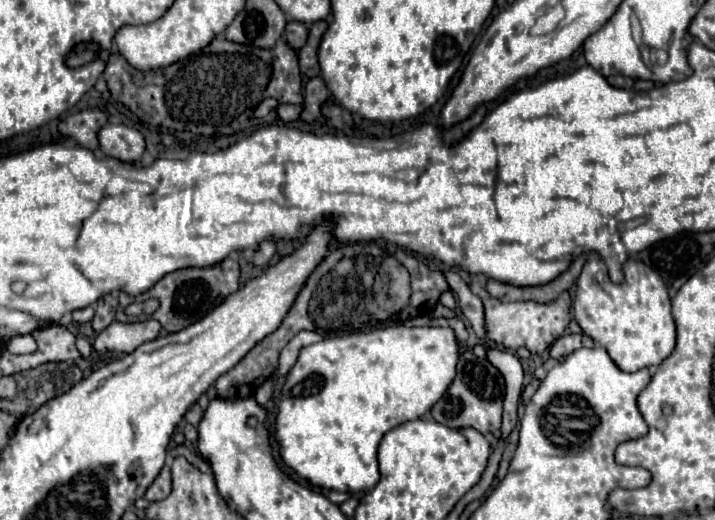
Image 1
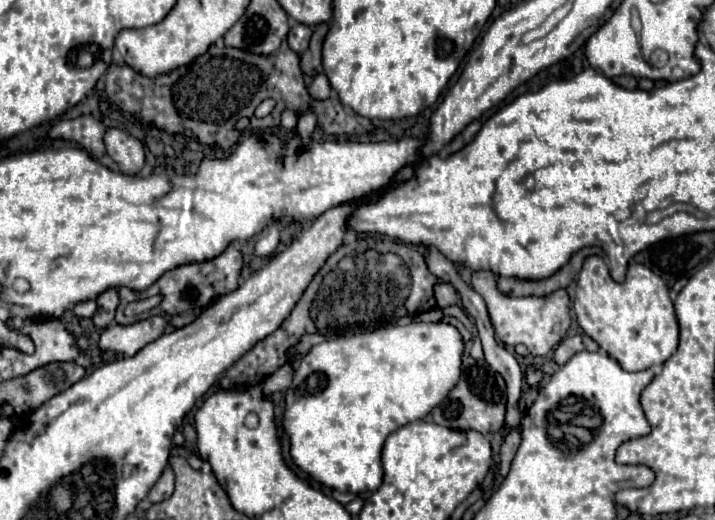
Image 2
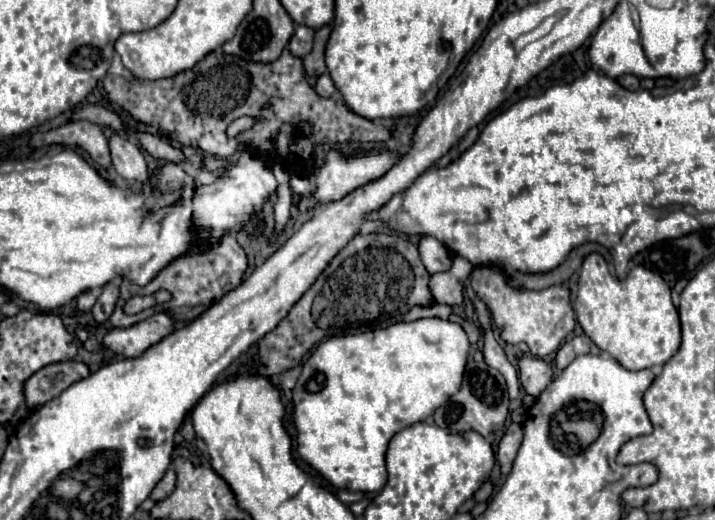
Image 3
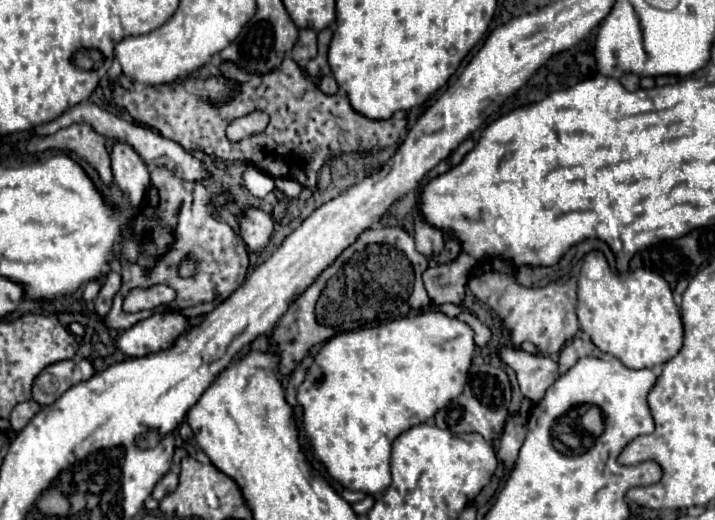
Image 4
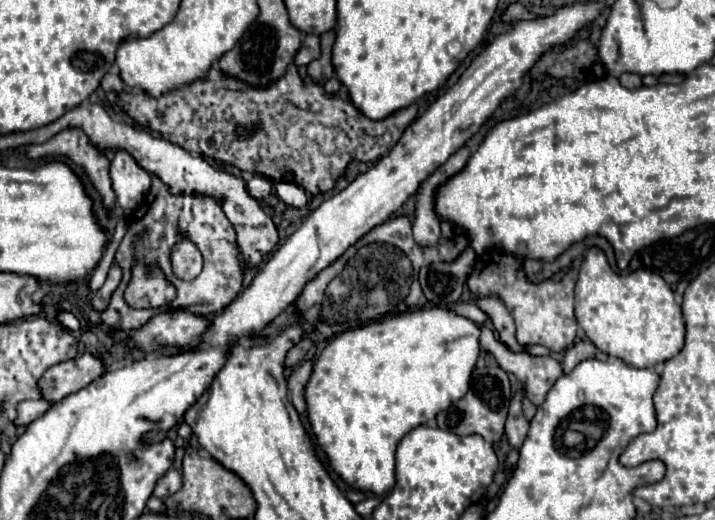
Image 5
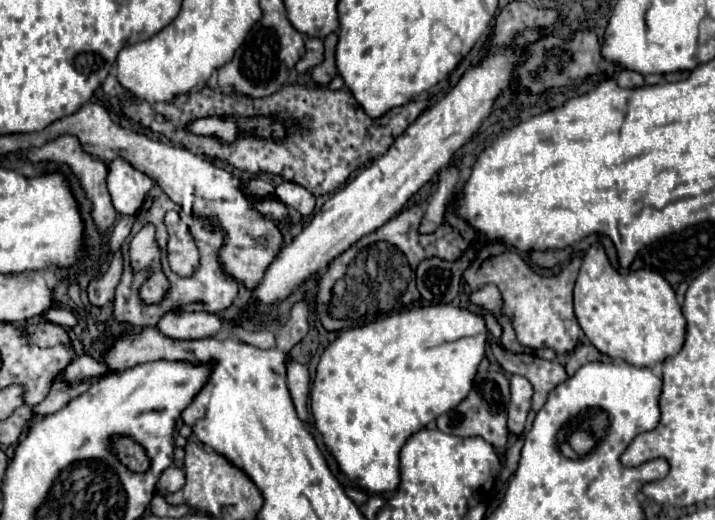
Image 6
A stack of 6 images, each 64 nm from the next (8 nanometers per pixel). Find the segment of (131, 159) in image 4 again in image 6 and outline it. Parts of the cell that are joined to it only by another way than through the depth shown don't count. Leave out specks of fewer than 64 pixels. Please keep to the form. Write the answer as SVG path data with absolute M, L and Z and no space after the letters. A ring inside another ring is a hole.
M124 158L112 160L108 170L108 190L114 208L120 214L136 214L152 188L152 180L144 172L132 168Z

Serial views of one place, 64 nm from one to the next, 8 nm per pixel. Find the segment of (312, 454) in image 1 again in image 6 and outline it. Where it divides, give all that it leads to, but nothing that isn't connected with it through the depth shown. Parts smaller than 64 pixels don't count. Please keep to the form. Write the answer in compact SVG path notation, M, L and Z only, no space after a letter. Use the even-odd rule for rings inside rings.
M452 304L416 306L366 326L338 332L316 366L310 408L314 426L322 434L340 470L366 492L394 492L400 482L398 460L404 440L468 396L478 364L486 352L486 336L488 328L480 314Z

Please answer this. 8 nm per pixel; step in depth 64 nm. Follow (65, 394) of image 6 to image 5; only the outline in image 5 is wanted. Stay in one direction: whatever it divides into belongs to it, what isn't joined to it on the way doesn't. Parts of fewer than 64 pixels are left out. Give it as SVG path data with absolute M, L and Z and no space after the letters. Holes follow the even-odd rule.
M24 400L16 406L16 426L26 426L32 420L40 418L50 404L46 400Z

